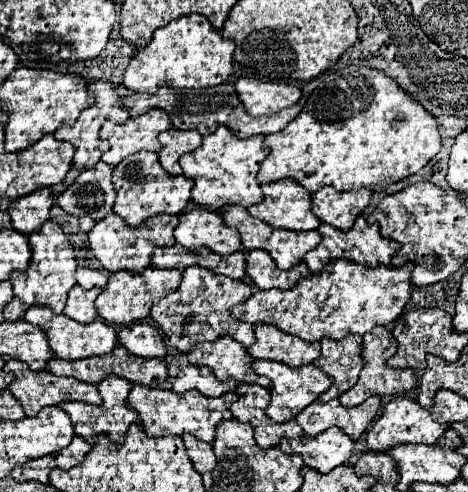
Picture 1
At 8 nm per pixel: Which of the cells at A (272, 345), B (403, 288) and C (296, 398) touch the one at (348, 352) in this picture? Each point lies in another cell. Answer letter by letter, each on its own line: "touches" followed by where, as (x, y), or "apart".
A: touches (320, 352)
B: touches (341, 338)
C: touches (326, 374)

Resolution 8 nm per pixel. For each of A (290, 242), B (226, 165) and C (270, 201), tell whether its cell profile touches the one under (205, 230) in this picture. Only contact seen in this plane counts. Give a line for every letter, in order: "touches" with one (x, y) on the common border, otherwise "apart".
A: touches (231, 227)
B: touches (210, 209)
C: apart

